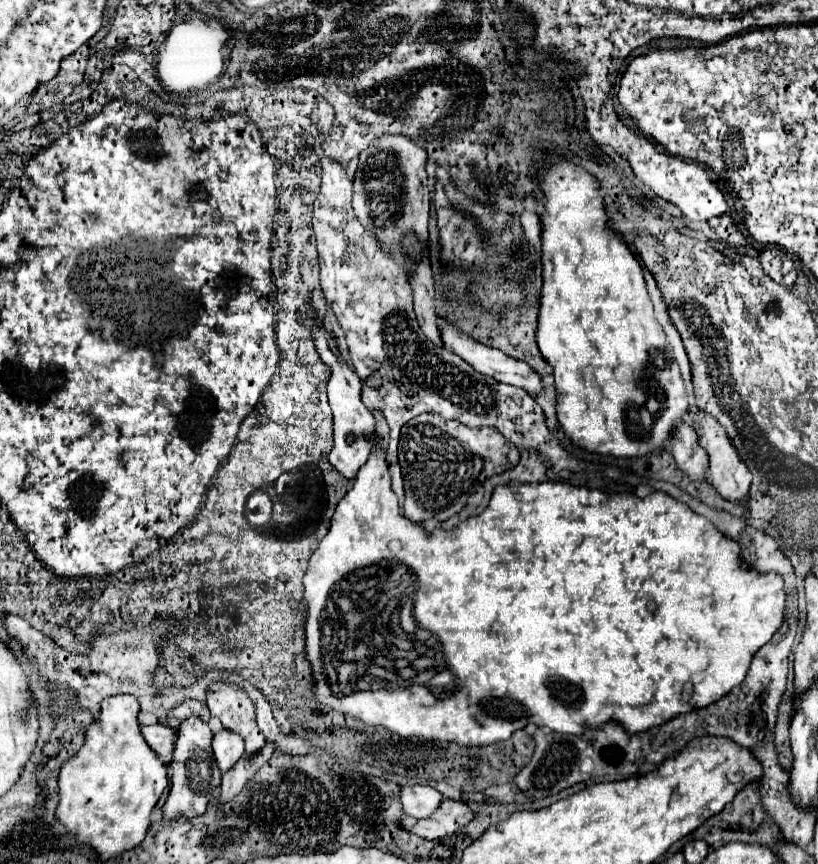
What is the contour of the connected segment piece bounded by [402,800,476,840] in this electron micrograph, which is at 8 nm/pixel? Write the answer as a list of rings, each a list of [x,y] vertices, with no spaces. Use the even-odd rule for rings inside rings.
[[[444,800],[438,812],[434,812],[430,818],[418,820],[408,814],[402,816],[402,826],[410,830],[412,834],[418,834],[426,840],[436,840],[436,838],[446,838],[454,834],[458,828],[464,828],[470,820],[474,820],[476,814],[470,810],[466,802],[456,802],[456,800]]]

